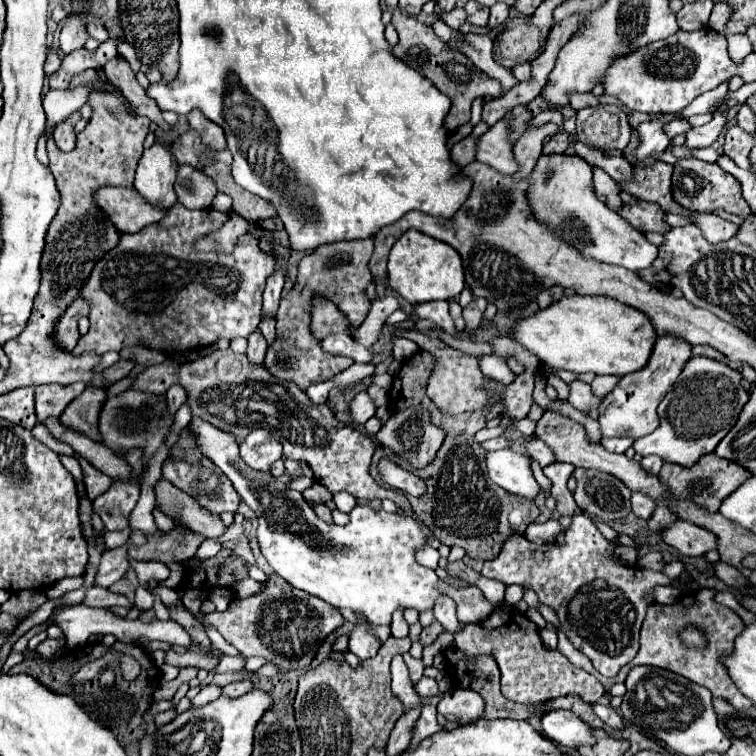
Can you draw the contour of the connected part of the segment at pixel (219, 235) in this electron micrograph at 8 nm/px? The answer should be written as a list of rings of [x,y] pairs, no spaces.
[[[232,213],[230,219],[218,229],[212,231],[200,239],[196,239],[194,249],[196,251],[216,251],[216,253],[232,253],[236,247],[236,241],[240,235],[248,233],[248,221],[244,221],[240,215]]]

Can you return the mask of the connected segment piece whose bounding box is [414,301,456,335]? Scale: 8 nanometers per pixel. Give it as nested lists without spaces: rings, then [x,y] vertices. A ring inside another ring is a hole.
[[[428,301],[428,303],[414,305],[414,317],[418,317],[418,319],[428,319],[428,321],[432,321],[434,325],[442,327],[446,333],[456,335],[454,323],[452,323],[452,319],[450,319],[450,315],[448,315],[448,303],[446,303],[446,301]]]

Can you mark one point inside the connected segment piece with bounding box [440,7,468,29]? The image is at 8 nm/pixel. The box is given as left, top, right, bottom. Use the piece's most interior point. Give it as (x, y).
(456, 17)

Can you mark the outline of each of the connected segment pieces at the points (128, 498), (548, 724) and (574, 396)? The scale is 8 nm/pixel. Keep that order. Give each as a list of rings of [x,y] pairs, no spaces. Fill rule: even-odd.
[[[114,481],[104,495],[94,499],[94,511],[100,515],[108,531],[122,531],[130,527],[130,513],[138,503],[138,495],[140,487],[136,483]]]
[[[564,709],[546,711],[540,715],[540,725],[546,737],[550,737],[552,741],[556,741],[558,745],[570,751],[574,751],[580,743],[586,745],[594,743],[590,735],[592,727],[582,723],[576,715],[572,715],[572,711],[564,711]]]
[[[572,381],[568,383],[570,387],[570,395],[568,395],[568,403],[574,405],[576,409],[582,409],[582,411],[590,411],[590,415],[596,419],[598,417],[598,405],[600,405],[600,397],[592,397],[590,393],[590,385],[588,383],[582,383],[582,381]]]

